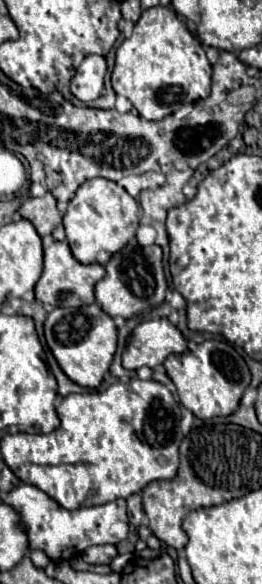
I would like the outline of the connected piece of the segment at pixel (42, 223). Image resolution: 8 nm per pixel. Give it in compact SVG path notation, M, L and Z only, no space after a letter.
M45 193L43 197L37 197L37 199L29 197L25 203L21 203L19 213L23 219L35 225L41 237L45 237L45 235L51 235L51 231L61 223L61 213L57 211L55 203L57 201L51 193Z

